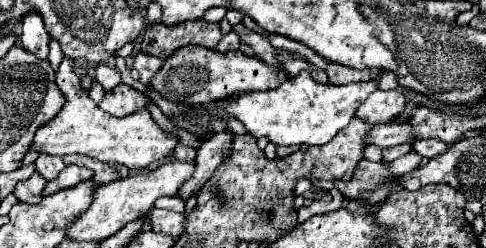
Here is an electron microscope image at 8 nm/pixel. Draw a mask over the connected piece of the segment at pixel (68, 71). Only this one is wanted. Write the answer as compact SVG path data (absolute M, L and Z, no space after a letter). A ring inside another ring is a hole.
M62 58L58 72L56 72L56 84L66 94L66 104L52 118L52 122L46 122L36 130L30 150L36 150L38 154L86 154L90 158L102 160L102 162L118 162L128 166L130 170L140 170L164 156L168 156L174 146L178 144L178 138L170 132L164 132L148 110L138 110L124 118L112 118L104 110L100 110L88 94L80 88L80 78L74 74L74 62L70 58Z

